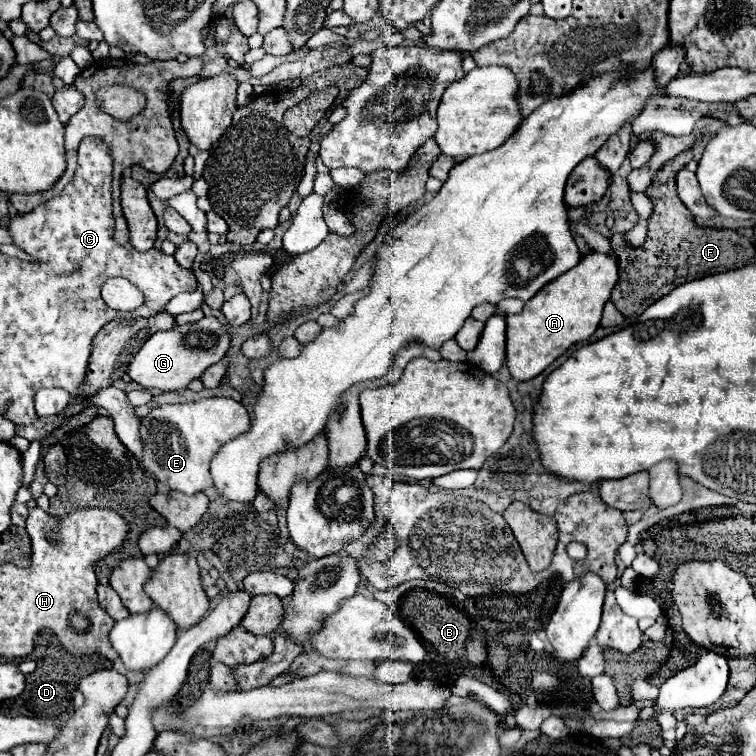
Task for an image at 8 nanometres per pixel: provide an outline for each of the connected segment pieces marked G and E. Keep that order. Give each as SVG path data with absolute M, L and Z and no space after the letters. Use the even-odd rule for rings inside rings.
M202 317L196 323L178 325L168 331L154 333L144 347L136 353L134 361L128 367L128 375L132 381L140 383L144 389L160 389L160 391L178 391L186 389L190 381L200 379L200 375L214 363L218 363L226 349L230 347L230 337L226 339L226 325L222 325L216 317Z
M206 397L192 403L160 405L142 419L144 461L142 467L150 471L164 487L182 493L198 493L212 487L210 461L218 449L250 427L250 415L240 401L230 397Z

